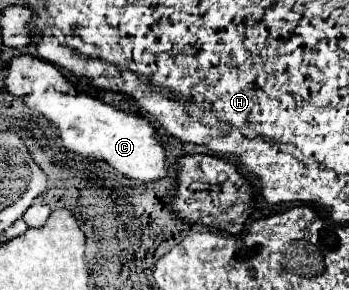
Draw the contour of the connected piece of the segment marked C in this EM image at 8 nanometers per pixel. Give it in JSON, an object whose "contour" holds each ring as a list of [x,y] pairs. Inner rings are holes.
{"contour":[[[47,88],[41,94],[27,94],[23,96],[23,104],[27,108],[37,110],[43,114],[55,128],[59,130],[59,138],[65,146],[65,150],[81,154],[85,158],[97,158],[111,168],[119,170],[123,176],[149,182],[159,180],[167,174],[167,162],[163,146],[157,140],[157,130],[153,124],[141,116],[133,116],[127,112],[121,112],[109,104],[103,104],[97,98],[85,96],[85,94],[63,94],[55,88]]]}

